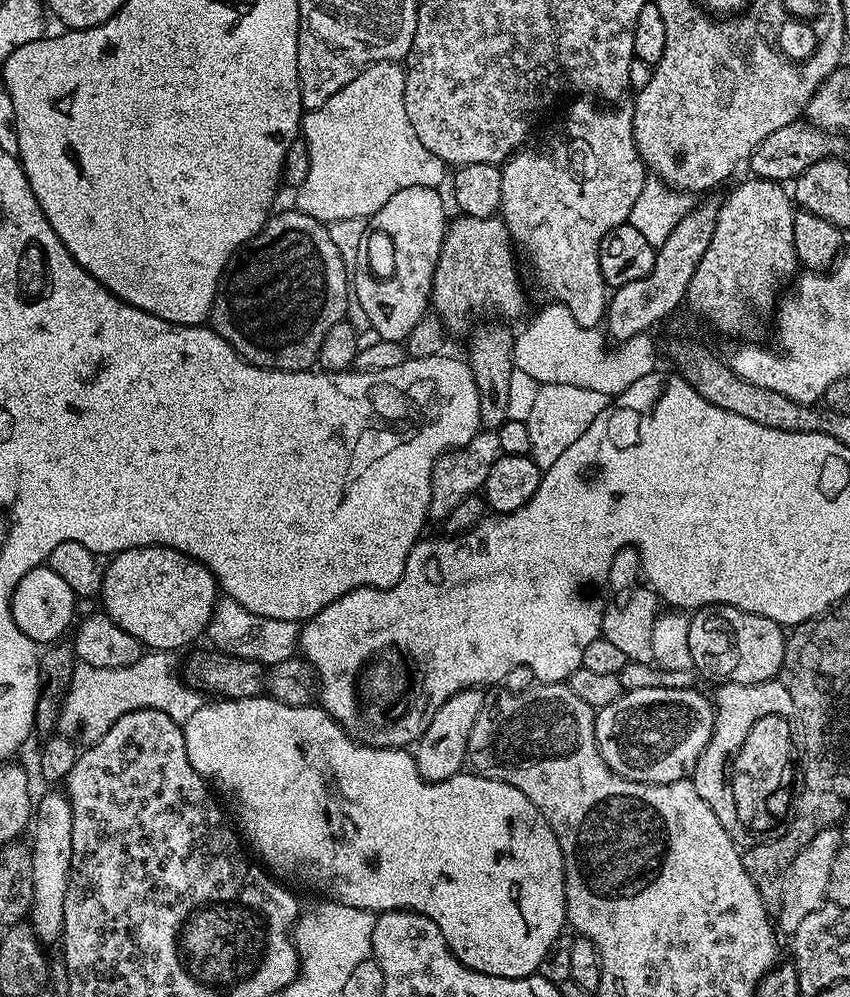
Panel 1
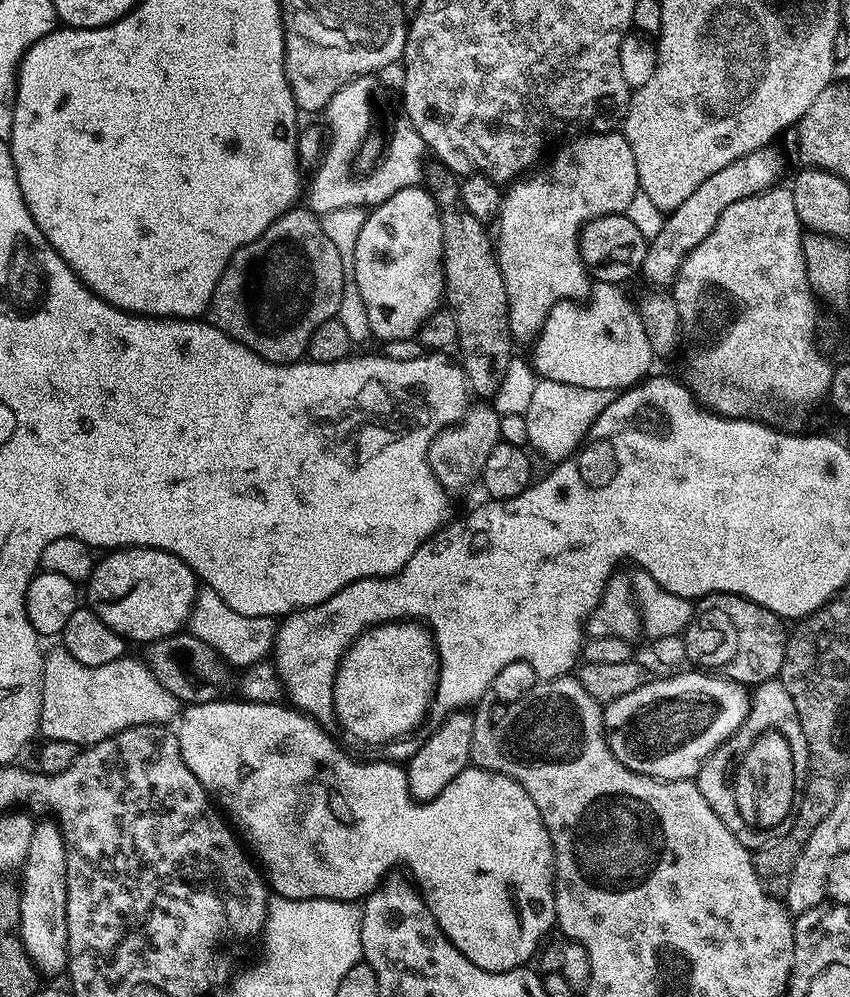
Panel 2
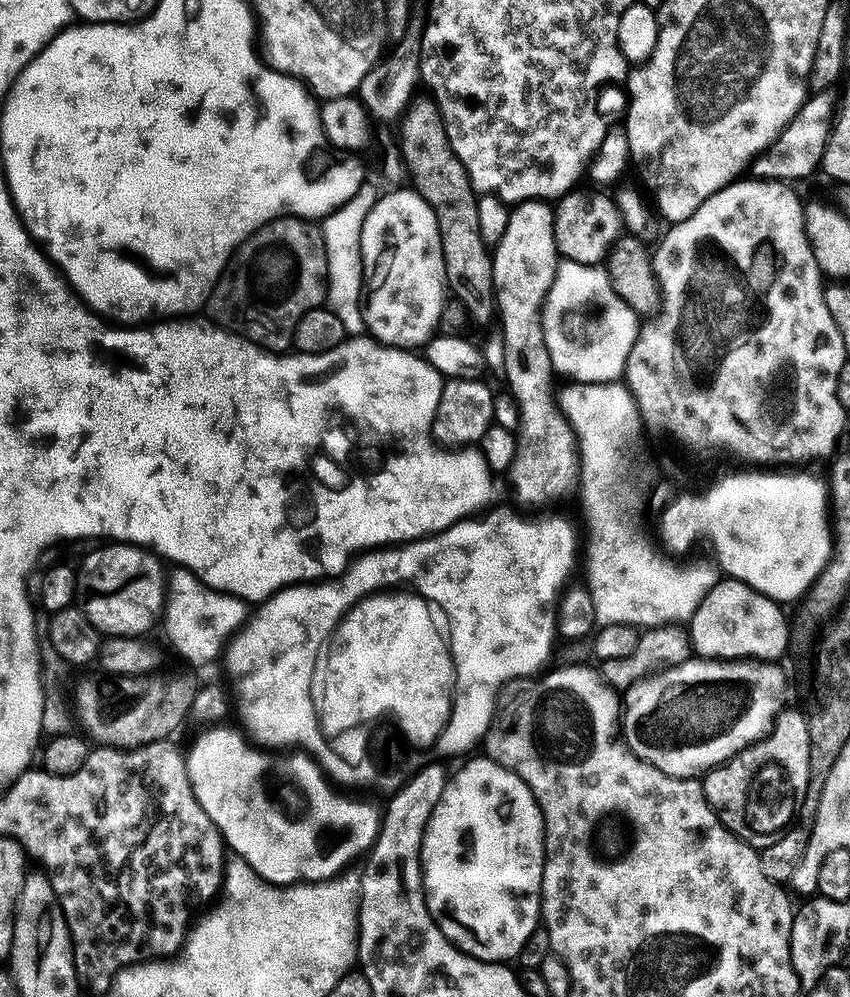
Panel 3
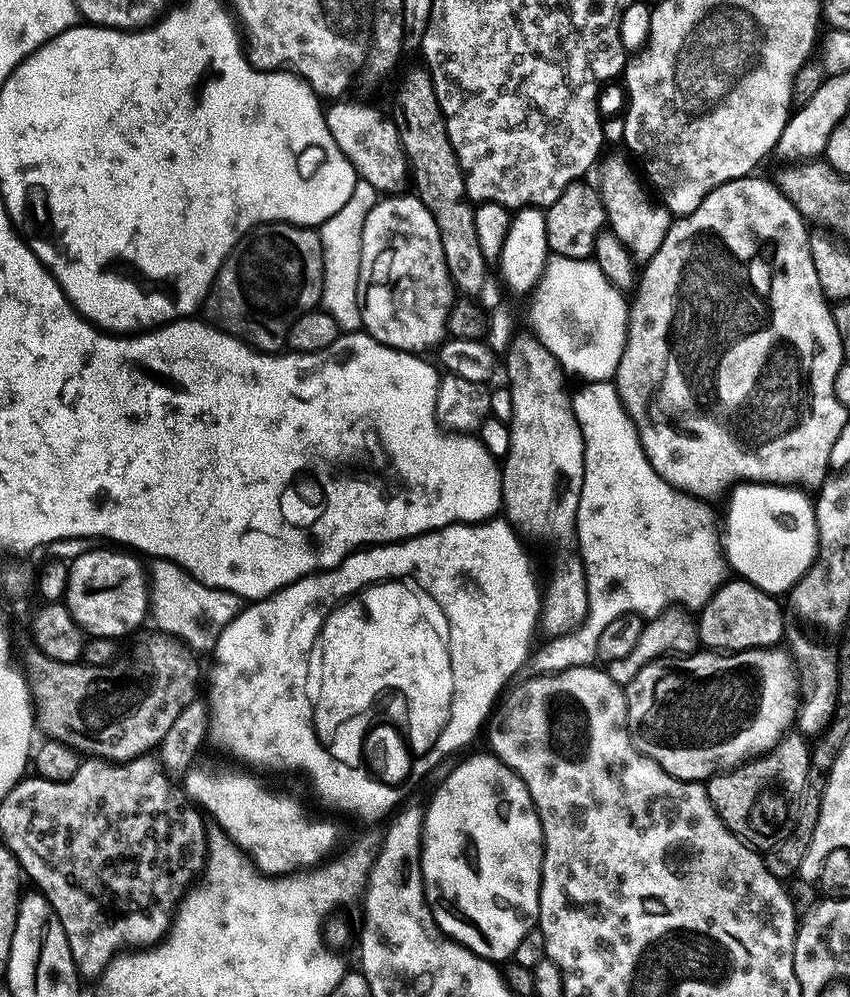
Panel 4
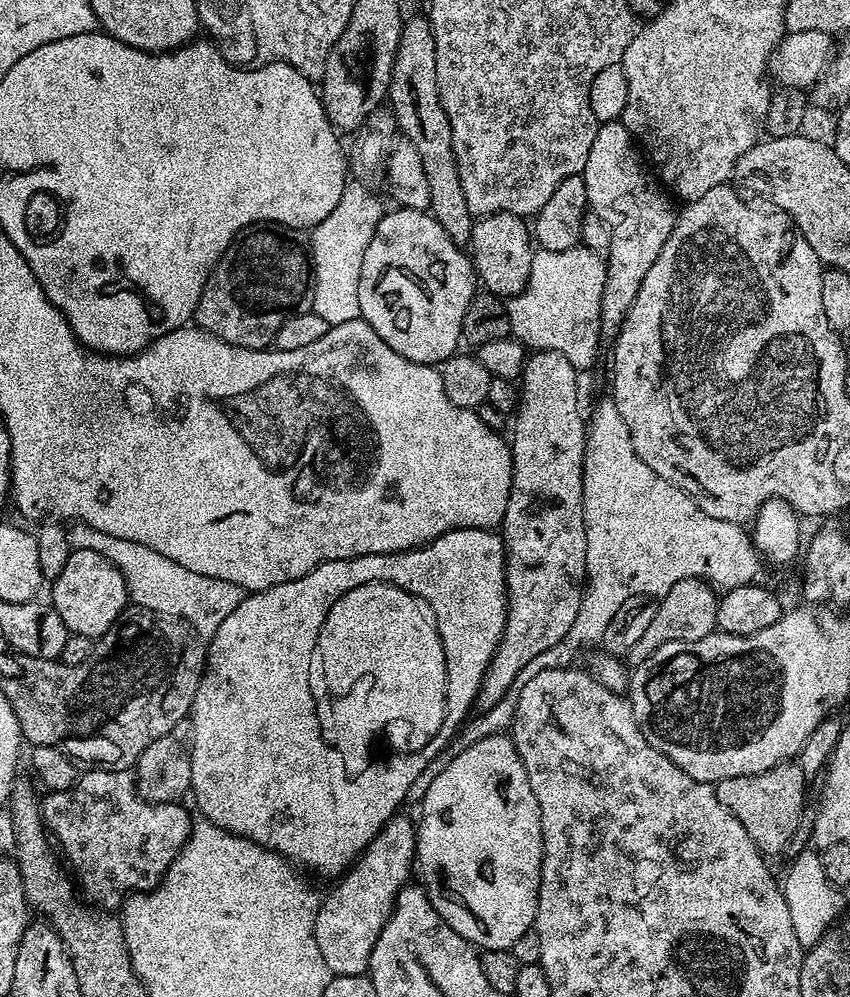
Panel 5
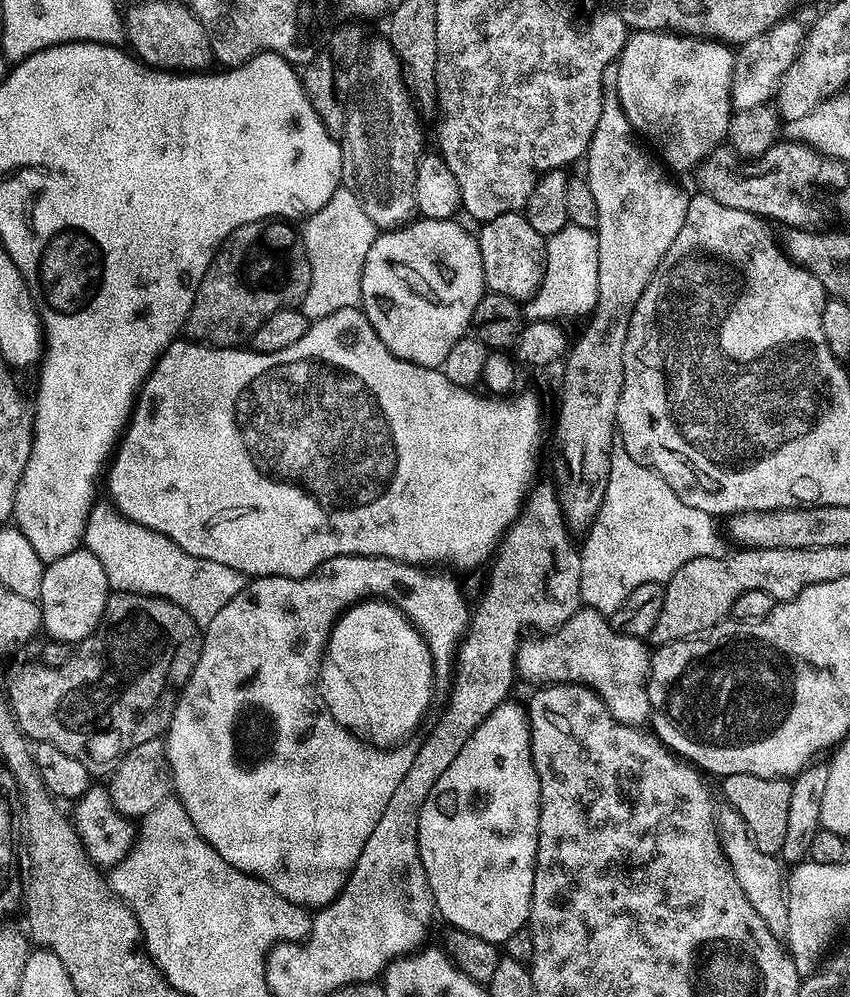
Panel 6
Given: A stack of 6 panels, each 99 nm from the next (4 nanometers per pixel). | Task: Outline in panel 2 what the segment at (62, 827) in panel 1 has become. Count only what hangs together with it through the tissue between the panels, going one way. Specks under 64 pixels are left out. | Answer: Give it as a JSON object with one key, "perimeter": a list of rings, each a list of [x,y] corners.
{"perimeter":[[[54,822],[37,823],[32,829],[30,854],[22,869],[24,881],[18,884],[20,922],[18,935],[26,946],[36,971],[63,973],[68,966],[68,919],[66,918],[66,878],[68,851],[60,828]]]}

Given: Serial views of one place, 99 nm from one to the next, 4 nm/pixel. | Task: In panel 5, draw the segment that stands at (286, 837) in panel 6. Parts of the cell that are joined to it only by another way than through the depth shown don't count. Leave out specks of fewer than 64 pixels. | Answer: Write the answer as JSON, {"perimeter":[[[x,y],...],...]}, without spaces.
{"perimeter":[[[454,528],[451,532],[442,534],[437,540],[423,544],[420,548],[411,548],[405,552],[366,554],[349,560],[322,562],[314,570],[310,570],[310,574],[306,574],[302,578],[275,584],[261,592],[248,592],[244,601],[234,610],[234,614],[230,614],[226,618],[226,622],[222,622],[222,626],[218,626],[218,630],[207,641],[204,677],[200,679],[198,694],[194,694],[190,713],[190,723],[194,729],[192,738],[192,787],[190,792],[193,797],[196,795],[196,804],[200,807],[197,808],[199,815],[210,818],[210,822],[214,822],[222,830],[232,832],[235,836],[245,836],[248,840],[261,844],[263,848],[272,849],[293,865],[299,866],[301,869],[309,868],[310,871],[317,872],[320,876],[337,875],[336,877],[339,877],[359,860],[360,853],[364,852],[368,848],[369,842],[383,830],[384,823],[397,815],[399,808],[396,807],[405,803],[406,790],[413,785],[414,778],[426,769],[430,760],[438,755],[458,732],[457,725],[454,726],[452,722],[445,722],[438,730],[438,734],[434,734],[434,738],[429,744],[422,746],[422,750],[408,755],[407,759],[397,760],[391,766],[377,765],[376,770],[367,774],[361,772],[353,774],[349,768],[343,765],[343,760],[338,753],[333,752],[331,746],[322,740],[316,703],[310,694],[310,658],[314,654],[314,646],[318,642],[322,622],[326,622],[326,614],[330,614],[330,606],[334,606],[334,602],[338,602],[338,598],[342,598],[342,594],[346,594],[348,591],[354,590],[355,587],[366,583],[392,584],[426,601],[436,619],[436,629],[442,638],[442,650],[446,654],[446,660],[484,660],[489,664],[494,658],[508,617],[508,569],[504,563],[504,542],[501,533],[496,530]]]}

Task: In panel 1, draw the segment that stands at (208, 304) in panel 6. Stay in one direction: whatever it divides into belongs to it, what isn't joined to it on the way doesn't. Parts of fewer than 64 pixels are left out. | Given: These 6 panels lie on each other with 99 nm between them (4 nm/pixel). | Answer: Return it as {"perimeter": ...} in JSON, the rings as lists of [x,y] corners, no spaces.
{"perimeter":[[[299,210],[292,212],[280,212],[269,215],[268,221],[262,226],[262,230],[254,238],[247,240],[233,256],[228,260],[224,273],[220,275],[220,284],[216,288],[216,297],[212,303],[210,313],[210,327],[227,342],[237,354],[244,360],[248,360],[259,368],[277,368],[283,372],[309,371],[320,359],[320,347],[322,338],[326,338],[330,326],[345,319],[348,315],[348,302],[350,299],[350,268],[345,264],[342,254],[338,254],[338,246],[330,239],[327,227],[321,221],[310,218],[310,214]]]}

